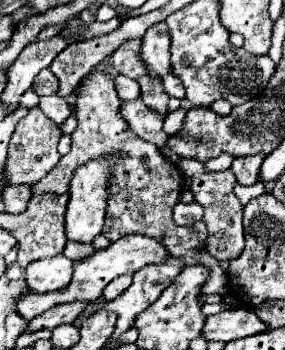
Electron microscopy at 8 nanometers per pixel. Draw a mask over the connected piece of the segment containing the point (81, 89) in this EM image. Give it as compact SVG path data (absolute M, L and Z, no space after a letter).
M91 71L75 89L73 115L77 119L77 129L71 133L71 153L61 157L57 167L53 167L53 171L49 171L45 179L39 179L35 185L31 185L33 195L67 193L69 179L79 165L87 163L89 159L97 159L109 151L121 153L123 159L115 165L115 173L111 177L103 235L111 241L117 241L119 235L127 233L141 233L159 241L173 239L175 243L163 243L171 255L183 257L187 265L203 265L207 269L207 281L201 287L201 293L225 295L229 291L227 273L221 269L219 261L215 261L209 253L201 251L201 243L205 243L207 239L205 223L195 223L193 227L179 227L171 217L173 207L181 195L181 171L169 159L165 159L163 153L153 147L153 143L147 143L141 137L133 135L127 122L119 115L119 107L121 99L117 97L113 77L107 71Z

